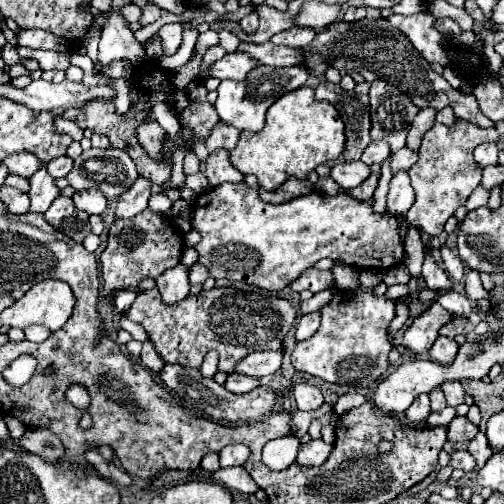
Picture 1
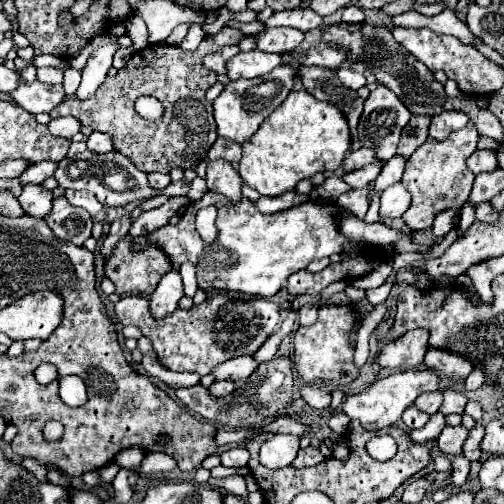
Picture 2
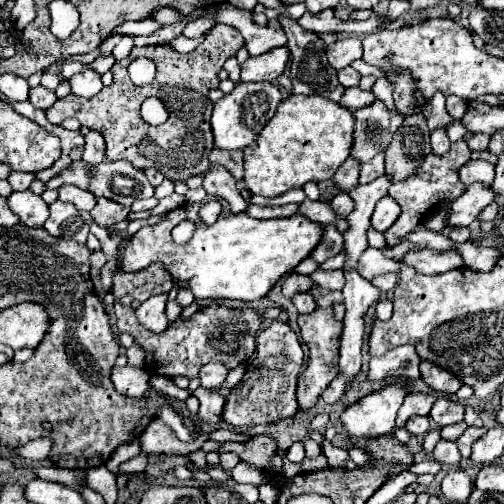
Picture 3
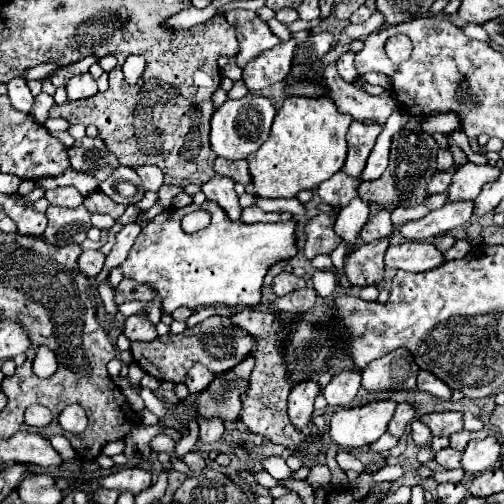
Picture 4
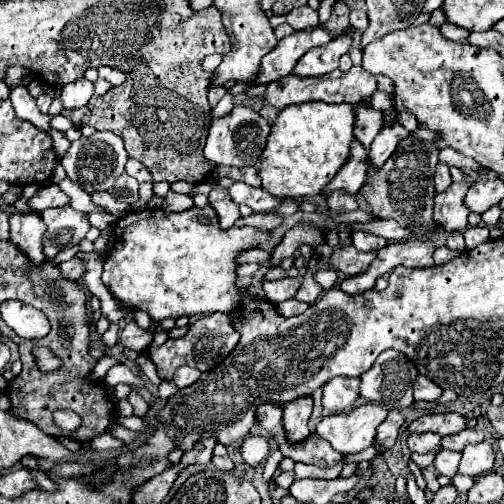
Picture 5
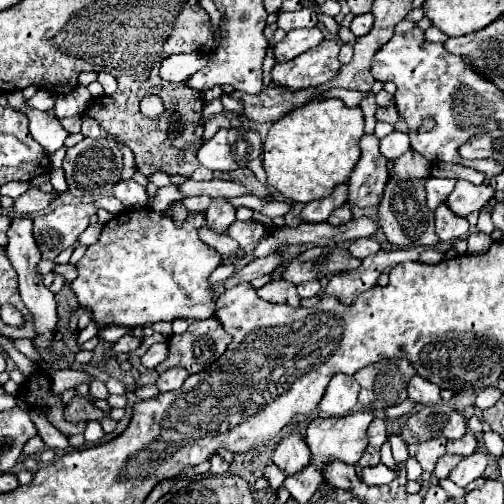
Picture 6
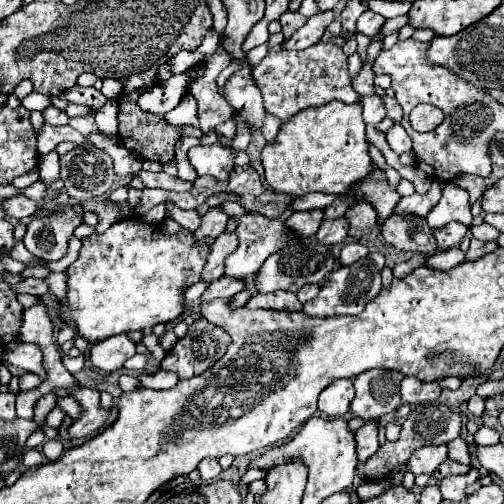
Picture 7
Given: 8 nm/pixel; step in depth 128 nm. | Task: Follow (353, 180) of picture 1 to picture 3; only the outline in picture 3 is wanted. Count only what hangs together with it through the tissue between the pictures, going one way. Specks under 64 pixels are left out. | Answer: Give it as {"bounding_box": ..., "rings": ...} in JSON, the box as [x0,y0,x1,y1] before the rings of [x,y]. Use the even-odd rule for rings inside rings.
{"bounding_box":[358,154,384,184],"rings":[[[384,154],[374,156],[370,162],[366,162],[366,164],[360,166],[360,178],[358,178],[358,182],[360,184],[368,184],[368,182],[376,180],[382,174],[384,174]]]}

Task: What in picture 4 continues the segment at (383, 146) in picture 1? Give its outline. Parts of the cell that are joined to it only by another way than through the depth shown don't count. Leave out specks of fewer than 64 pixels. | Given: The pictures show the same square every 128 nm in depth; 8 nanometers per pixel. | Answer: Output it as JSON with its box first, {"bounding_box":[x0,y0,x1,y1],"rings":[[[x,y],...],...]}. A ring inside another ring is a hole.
{"bounding_box":[318,172,360,206],"rings":[[[336,172],[330,180],[320,184],[318,194],[330,206],[332,204],[344,206],[358,194],[358,186],[360,186],[360,178],[352,178],[352,176],[346,176],[344,172]]]}

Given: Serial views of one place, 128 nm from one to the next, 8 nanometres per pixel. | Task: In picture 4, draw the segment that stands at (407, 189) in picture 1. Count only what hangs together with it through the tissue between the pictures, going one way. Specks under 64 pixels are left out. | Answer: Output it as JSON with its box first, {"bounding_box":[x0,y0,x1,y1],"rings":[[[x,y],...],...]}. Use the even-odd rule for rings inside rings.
{"bounding_box":[360,208,392,242],"rings":[[[380,208],[376,210],[376,214],[370,218],[368,222],[368,228],[364,228],[364,232],[360,232],[360,238],[364,242],[370,242],[370,240],[380,240],[384,236],[388,236],[388,232],[392,232],[392,220],[390,220],[390,210],[386,208]]]}

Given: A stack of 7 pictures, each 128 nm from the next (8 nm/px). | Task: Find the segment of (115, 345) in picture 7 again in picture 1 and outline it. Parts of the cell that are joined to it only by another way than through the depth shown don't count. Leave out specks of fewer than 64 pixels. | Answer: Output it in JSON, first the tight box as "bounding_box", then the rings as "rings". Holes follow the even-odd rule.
{"bounding_box":[156,264,190,304],"rings":[[[178,264],[156,278],[158,290],[166,304],[176,304],[176,302],[184,300],[184,296],[190,294],[188,272],[190,272],[190,268],[186,268],[184,264]]]}

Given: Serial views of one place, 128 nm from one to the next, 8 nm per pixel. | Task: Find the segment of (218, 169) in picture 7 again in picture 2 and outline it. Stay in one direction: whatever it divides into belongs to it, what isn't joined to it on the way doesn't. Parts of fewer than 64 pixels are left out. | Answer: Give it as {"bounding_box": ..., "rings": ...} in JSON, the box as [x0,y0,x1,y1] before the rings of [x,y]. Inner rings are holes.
{"bounding_box":[214,64,298,144],"rings":[[[282,64],[274,72],[252,78],[252,80],[236,80],[236,82],[230,80],[230,82],[226,82],[224,90],[214,100],[214,118],[218,124],[218,134],[234,140],[238,144],[248,140],[260,128],[264,118],[268,118],[278,108],[278,104],[282,104],[282,100],[290,94],[296,78],[298,78],[298,68]]]}

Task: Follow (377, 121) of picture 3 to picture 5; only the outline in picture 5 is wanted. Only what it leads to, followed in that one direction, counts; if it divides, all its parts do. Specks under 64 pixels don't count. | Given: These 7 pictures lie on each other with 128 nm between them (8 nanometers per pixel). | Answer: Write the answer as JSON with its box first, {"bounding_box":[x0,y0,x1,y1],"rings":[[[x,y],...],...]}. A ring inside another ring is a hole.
{"bounding_box":[322,138,368,196],"rings":[[[354,138],[348,162],[332,178],[328,188],[324,188],[322,196],[330,194],[332,190],[346,190],[350,194],[356,194],[360,190],[360,184],[364,184],[366,174],[368,174],[368,150]]]}

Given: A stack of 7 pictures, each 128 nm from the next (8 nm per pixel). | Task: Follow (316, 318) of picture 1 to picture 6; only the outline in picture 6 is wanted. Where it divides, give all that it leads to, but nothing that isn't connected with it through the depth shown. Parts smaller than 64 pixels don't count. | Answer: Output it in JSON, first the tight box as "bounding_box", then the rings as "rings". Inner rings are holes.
{"bounding_box":[298,280,322,298],"rings":[[[310,280],[310,282],[304,282],[298,286],[298,296],[300,298],[312,298],[312,296],[318,296],[322,292],[322,286],[320,286],[320,280]]]}

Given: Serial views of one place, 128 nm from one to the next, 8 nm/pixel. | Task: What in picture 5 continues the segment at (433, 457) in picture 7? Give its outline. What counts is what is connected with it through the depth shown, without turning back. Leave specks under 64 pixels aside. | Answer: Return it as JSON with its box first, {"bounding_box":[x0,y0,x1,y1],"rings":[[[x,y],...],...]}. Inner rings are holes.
{"bounding_box":[408,432,440,454],"rings":[[[424,432],[424,434],[412,434],[408,436],[408,448],[412,452],[418,452],[418,454],[426,454],[430,450],[436,450],[440,448],[440,436],[436,436],[434,432]]]}

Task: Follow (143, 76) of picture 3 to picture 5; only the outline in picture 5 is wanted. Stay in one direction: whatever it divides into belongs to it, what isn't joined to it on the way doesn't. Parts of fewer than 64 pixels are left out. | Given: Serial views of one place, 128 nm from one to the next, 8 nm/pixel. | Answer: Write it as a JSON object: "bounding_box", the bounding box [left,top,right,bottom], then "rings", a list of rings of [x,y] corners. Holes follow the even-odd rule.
{"bounding_box":[98,66,126,86],"rings":[[[98,66],[98,74],[100,78],[108,80],[112,86],[120,86],[126,82],[126,72],[118,70],[118,68],[110,68],[110,66]]]}

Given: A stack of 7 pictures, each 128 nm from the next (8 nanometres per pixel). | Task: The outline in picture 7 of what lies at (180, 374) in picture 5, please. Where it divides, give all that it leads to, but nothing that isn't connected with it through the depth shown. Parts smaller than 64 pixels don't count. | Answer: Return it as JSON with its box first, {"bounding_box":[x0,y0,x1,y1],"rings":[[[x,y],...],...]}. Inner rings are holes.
{"bounding_box":[140,370,178,390],"rings":[[[158,370],[154,374],[142,374],[140,382],[144,388],[152,388],[152,390],[168,390],[174,388],[178,384],[178,376],[174,372],[166,372],[166,370]]]}

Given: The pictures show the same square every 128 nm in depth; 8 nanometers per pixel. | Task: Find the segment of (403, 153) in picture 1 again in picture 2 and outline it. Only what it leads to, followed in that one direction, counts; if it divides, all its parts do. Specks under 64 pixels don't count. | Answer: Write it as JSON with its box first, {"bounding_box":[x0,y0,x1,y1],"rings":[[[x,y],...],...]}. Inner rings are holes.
{"bounding_box":[370,154,406,198],"rings":[[[396,154],[396,156],[390,158],[388,162],[384,162],[382,172],[380,172],[380,176],[378,176],[376,182],[374,182],[374,188],[370,190],[370,198],[374,196],[376,190],[382,192],[384,188],[388,188],[388,186],[392,186],[394,182],[398,182],[398,180],[402,178],[402,174],[404,174],[404,166],[406,166],[406,158],[400,156],[400,154]]]}

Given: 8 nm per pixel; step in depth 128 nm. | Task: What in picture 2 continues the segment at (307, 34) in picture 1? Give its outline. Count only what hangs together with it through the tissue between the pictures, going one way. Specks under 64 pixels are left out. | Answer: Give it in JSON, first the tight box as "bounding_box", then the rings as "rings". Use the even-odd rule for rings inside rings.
{"bounding_box":[258,28,304,52],"rings":[[[270,28],[258,34],[258,50],[264,52],[292,52],[304,40],[304,32],[296,28]]]}

